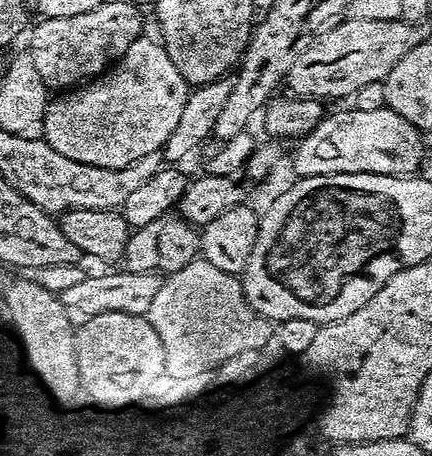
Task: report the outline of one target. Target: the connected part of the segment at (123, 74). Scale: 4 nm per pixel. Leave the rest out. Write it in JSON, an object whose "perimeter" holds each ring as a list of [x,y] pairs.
{"perimeter":[[[138,36],[121,59],[100,76],[58,95],[58,100],[50,99],[43,121],[45,143],[75,162],[100,168],[131,166],[131,162],[164,149],[191,88],[173,67],[164,47],[147,36]]]}

